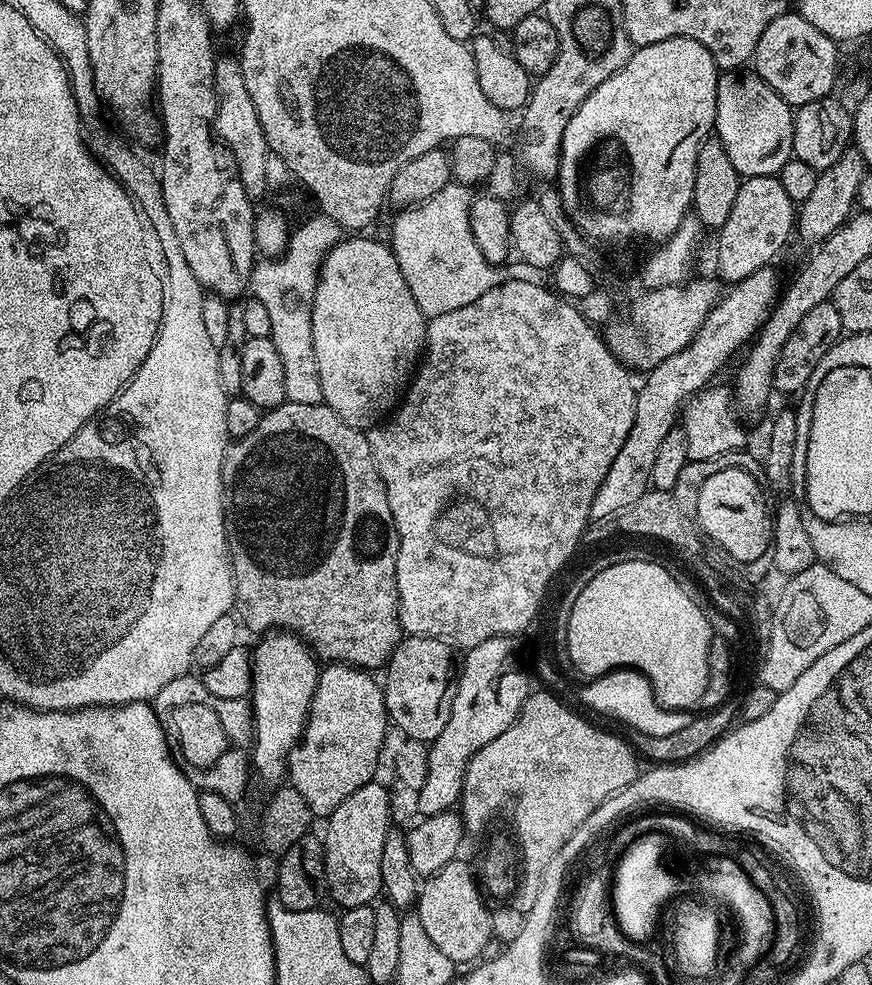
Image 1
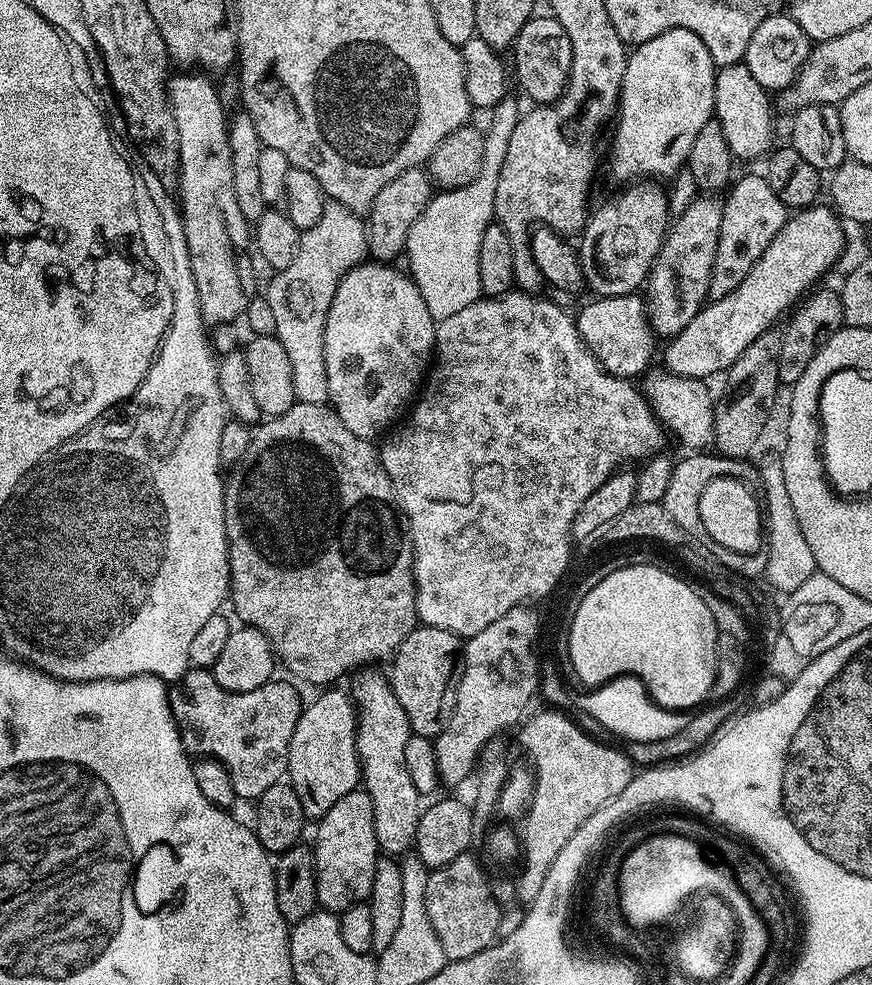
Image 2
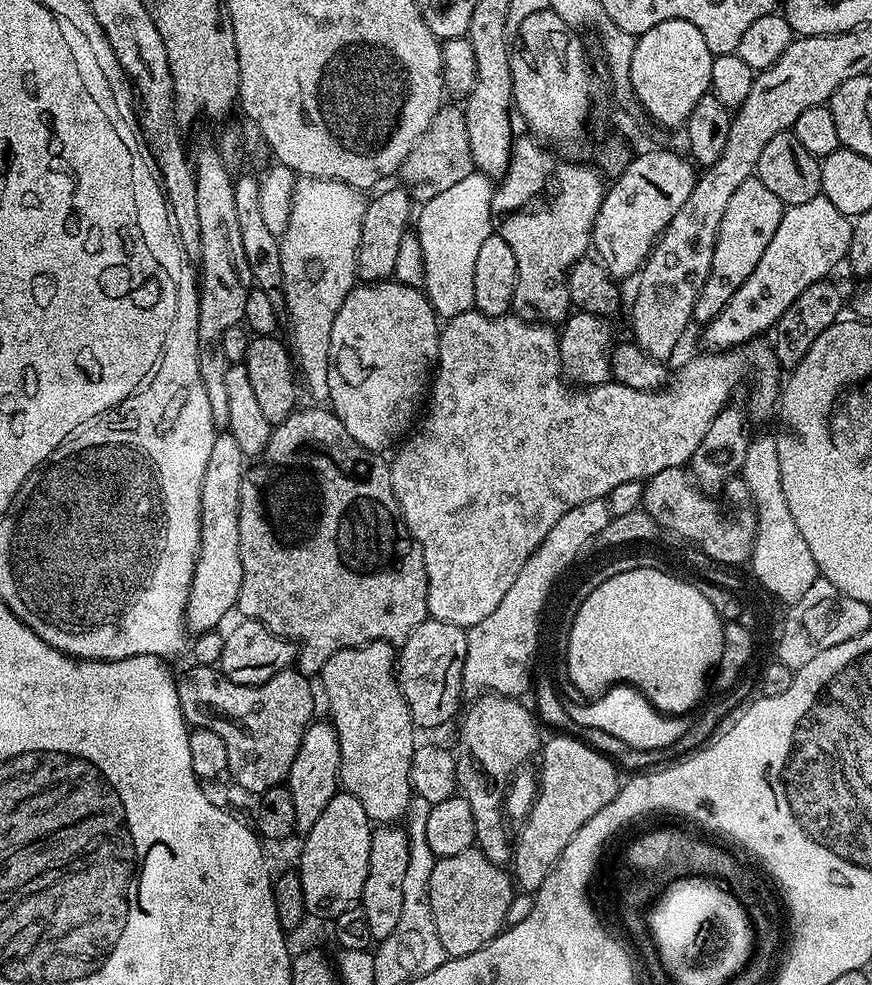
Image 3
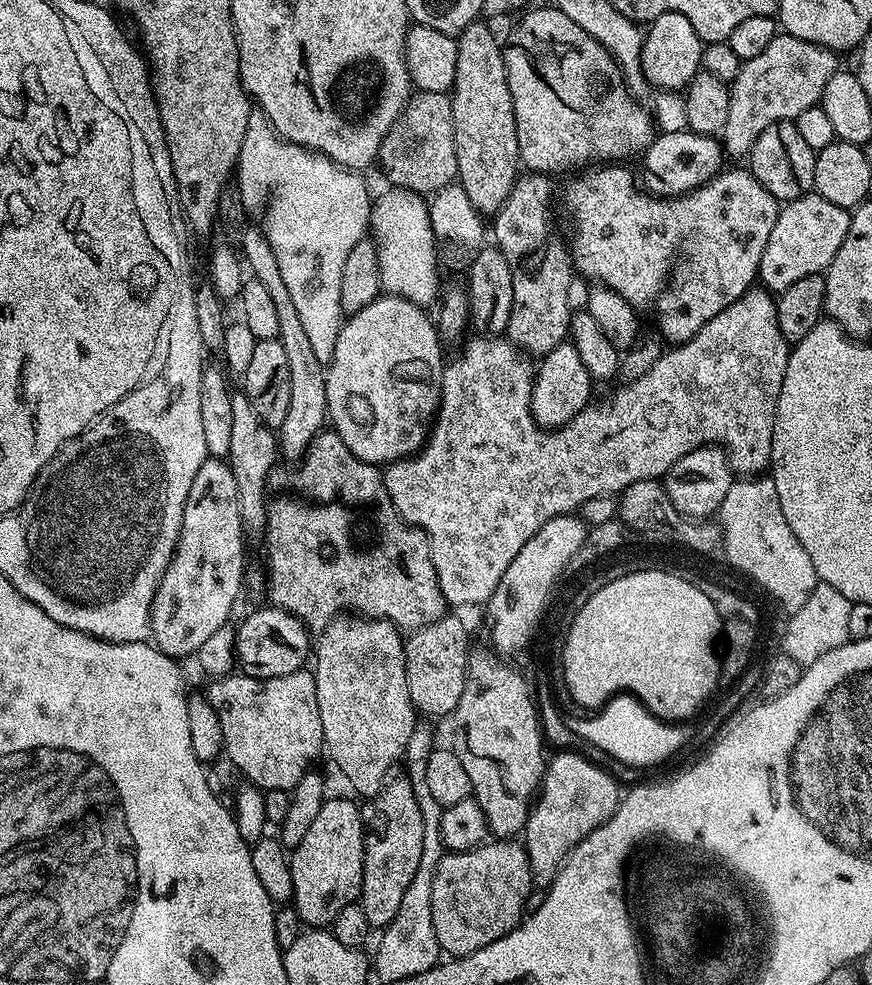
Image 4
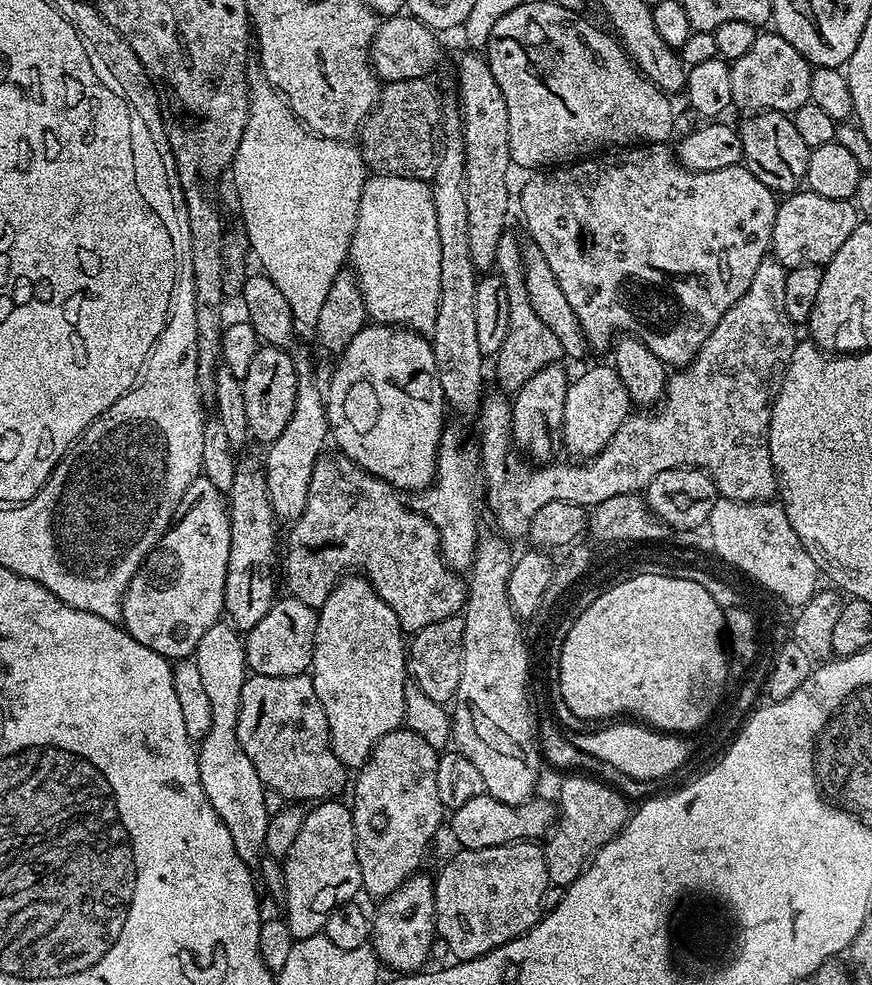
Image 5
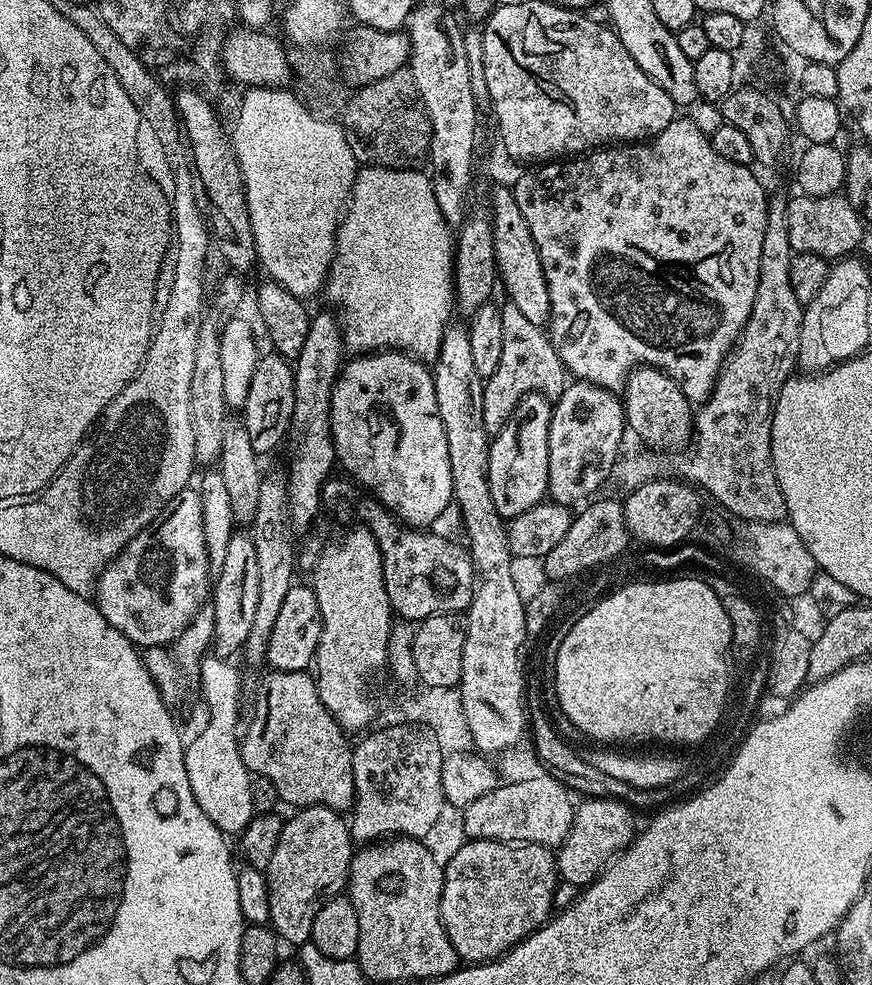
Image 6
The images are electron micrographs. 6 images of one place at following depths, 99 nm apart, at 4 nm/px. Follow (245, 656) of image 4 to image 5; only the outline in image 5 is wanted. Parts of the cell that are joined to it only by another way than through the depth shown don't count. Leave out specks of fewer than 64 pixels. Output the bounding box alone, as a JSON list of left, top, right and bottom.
[243,595,317,678]

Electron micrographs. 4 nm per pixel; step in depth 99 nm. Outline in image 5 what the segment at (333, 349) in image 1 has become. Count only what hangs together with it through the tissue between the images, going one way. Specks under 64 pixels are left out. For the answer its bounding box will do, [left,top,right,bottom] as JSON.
[326,326,446,494]

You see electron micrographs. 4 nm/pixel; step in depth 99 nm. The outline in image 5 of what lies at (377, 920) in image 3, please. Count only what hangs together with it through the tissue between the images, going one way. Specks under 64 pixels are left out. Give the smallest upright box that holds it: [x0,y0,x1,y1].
[350,726,446,898]

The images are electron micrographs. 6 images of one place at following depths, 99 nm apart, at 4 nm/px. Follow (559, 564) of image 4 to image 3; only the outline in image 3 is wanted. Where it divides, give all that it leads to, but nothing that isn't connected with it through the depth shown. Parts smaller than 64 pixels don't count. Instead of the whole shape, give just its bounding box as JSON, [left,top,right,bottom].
[464,499,613,698]

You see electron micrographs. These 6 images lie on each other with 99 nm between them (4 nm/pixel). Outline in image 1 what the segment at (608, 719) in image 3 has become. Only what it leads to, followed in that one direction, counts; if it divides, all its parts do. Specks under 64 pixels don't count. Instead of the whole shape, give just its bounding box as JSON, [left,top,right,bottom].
[578,669,695,737]

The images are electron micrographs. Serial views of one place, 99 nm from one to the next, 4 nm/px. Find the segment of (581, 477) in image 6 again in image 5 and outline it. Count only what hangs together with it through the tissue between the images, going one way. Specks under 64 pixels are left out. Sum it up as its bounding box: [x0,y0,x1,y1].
[560,364,632,460]

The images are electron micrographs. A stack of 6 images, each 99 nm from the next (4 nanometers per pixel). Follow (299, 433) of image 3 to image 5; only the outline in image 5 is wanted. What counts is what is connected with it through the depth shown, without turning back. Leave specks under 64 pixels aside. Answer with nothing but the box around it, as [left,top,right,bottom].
[282,455,466,634]

